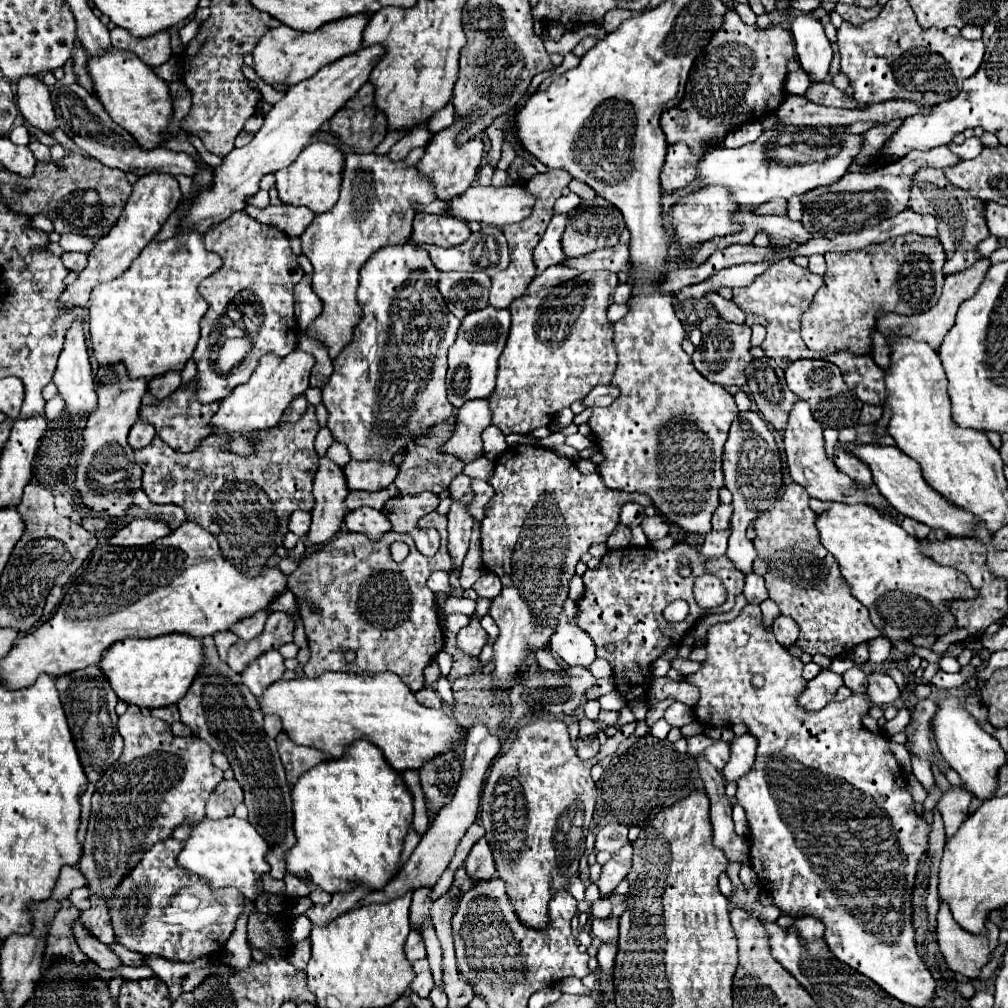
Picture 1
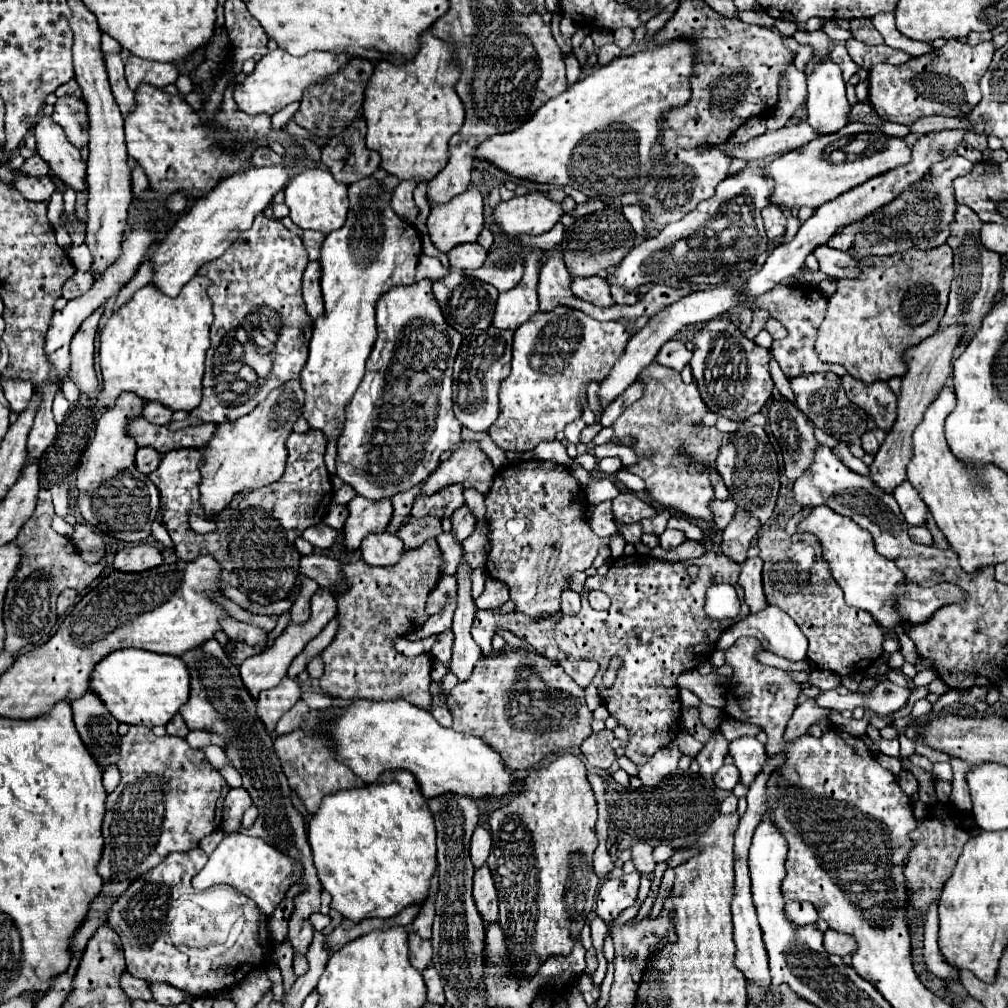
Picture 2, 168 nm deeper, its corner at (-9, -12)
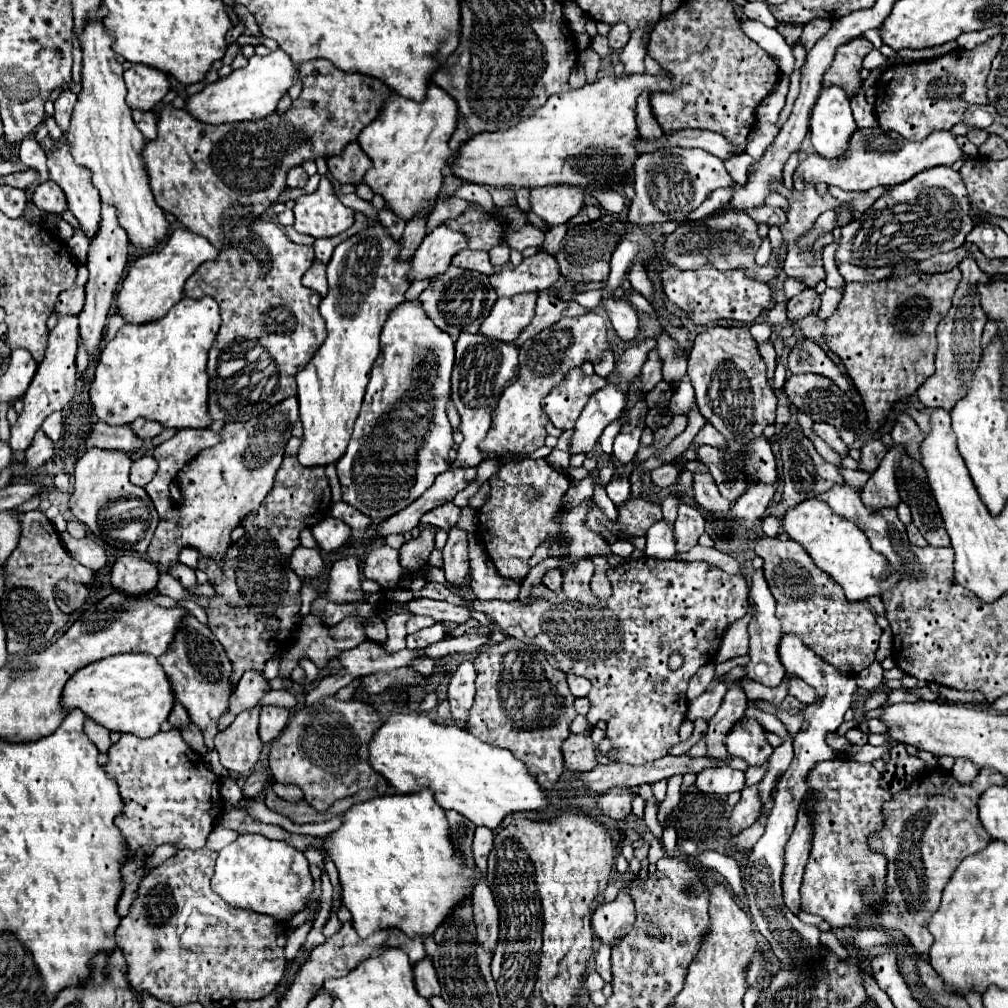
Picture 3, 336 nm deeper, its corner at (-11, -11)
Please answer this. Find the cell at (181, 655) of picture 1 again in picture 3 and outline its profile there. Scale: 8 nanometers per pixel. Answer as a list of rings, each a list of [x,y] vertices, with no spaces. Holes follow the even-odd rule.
[[[141,652],[117,654],[93,662],[81,668],[63,690],[65,708],[79,708],[107,730],[127,732],[141,738],[149,738],[159,732],[159,726],[167,720],[173,704],[175,694],[163,666],[159,666],[155,656]]]

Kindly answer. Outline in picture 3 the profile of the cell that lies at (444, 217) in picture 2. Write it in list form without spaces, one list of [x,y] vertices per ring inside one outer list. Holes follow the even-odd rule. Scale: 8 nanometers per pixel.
[[[439,224],[431,234],[427,234],[413,254],[411,260],[411,280],[435,278],[443,274],[451,264],[451,258],[467,248],[467,238],[459,234],[459,230],[451,230],[447,224]]]

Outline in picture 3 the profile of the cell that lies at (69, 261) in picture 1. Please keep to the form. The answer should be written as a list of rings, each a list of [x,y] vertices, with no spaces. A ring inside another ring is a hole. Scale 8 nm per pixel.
[[[73,286],[69,290],[65,290],[63,294],[59,294],[57,304],[55,304],[55,312],[59,316],[63,314],[77,314],[83,310],[85,304],[85,288],[83,286]]]

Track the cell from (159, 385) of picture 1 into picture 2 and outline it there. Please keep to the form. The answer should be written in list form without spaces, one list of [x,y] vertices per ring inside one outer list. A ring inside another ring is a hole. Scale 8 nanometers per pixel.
[[[145,403],[141,417],[153,425],[167,425],[171,421],[171,415],[173,413],[167,407],[161,407],[159,403]]]

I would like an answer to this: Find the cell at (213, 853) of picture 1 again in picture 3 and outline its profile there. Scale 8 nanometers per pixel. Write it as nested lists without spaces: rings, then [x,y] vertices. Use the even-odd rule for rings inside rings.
[[[243,834],[233,844],[219,850],[211,888],[231,906],[269,914],[287,922],[297,910],[305,908],[305,900],[313,890],[309,862],[303,852],[283,840],[269,840],[261,834]]]

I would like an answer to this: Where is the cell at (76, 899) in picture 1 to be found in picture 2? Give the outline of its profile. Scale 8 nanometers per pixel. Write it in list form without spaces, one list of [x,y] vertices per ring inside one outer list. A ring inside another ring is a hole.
[[[195,847],[185,853],[169,853],[157,867],[135,879],[109,911],[109,925],[121,937],[127,971],[147,983],[167,983],[191,993],[193,997],[209,997],[221,989],[231,989],[245,975],[265,963],[265,947],[261,943],[263,911],[237,889],[221,885],[207,891],[195,891],[191,879],[205,867],[207,855]]]

